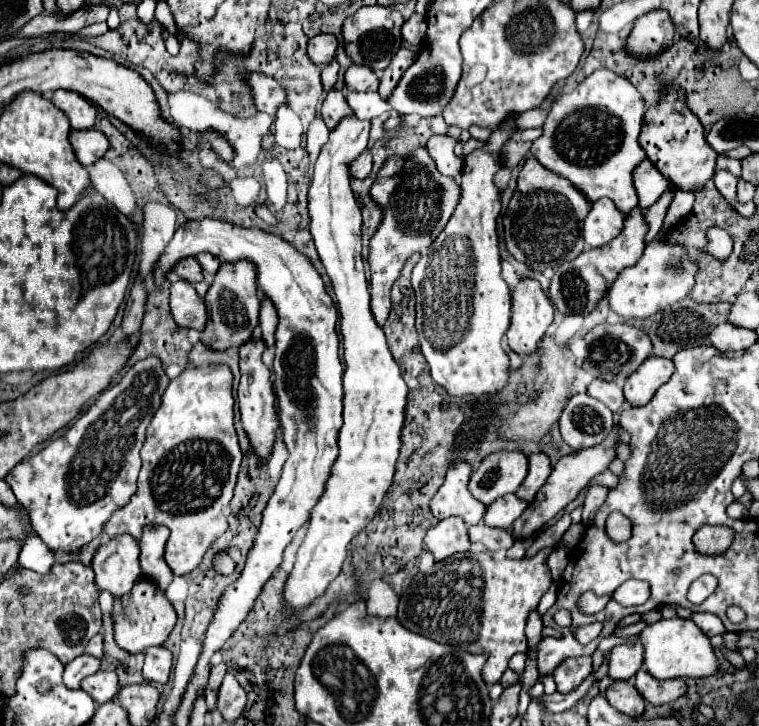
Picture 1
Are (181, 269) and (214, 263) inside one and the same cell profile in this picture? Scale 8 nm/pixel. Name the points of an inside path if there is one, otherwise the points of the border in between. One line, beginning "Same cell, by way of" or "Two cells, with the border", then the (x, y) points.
Two cells, with the border (195, 257), (199, 261), (199, 264), (201, 265), (204, 277)

